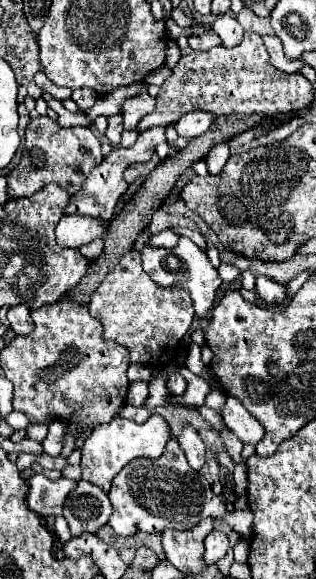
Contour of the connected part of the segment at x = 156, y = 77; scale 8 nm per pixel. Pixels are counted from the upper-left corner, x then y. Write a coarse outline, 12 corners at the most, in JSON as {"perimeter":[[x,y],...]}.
{"perimeter":[[161,65],[157,71],[147,75],[149,85],[163,85],[171,77],[171,69]]}

